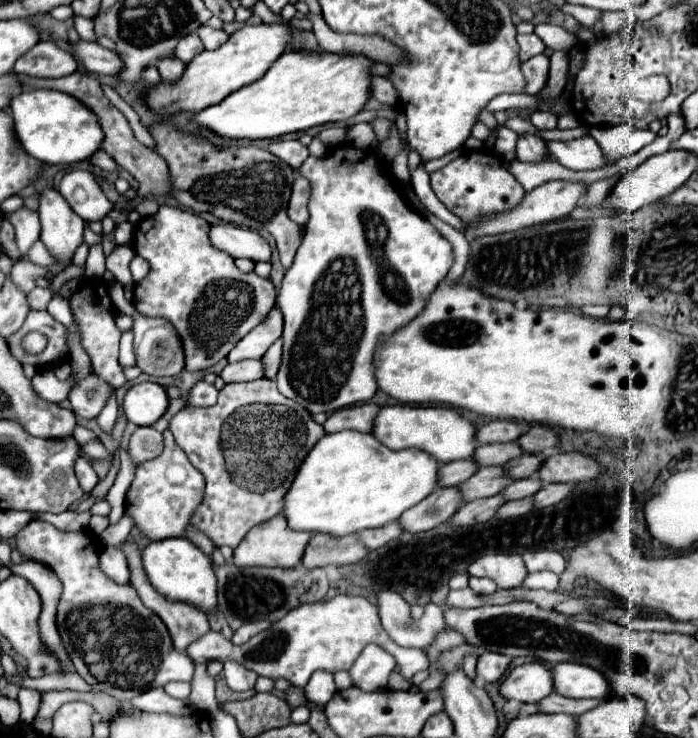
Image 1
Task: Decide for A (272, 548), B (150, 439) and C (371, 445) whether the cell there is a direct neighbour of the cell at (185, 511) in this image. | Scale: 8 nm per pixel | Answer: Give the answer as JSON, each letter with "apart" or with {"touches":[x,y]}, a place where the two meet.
{"A":"apart","B":{"touches":[155,456]},"C":"apart"}

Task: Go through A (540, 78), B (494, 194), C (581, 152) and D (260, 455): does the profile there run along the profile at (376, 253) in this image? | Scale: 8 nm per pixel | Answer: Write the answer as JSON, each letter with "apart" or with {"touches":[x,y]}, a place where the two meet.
{"A":"apart","B":"apart","C":"apart","D":{"touches":[291,398]}}

